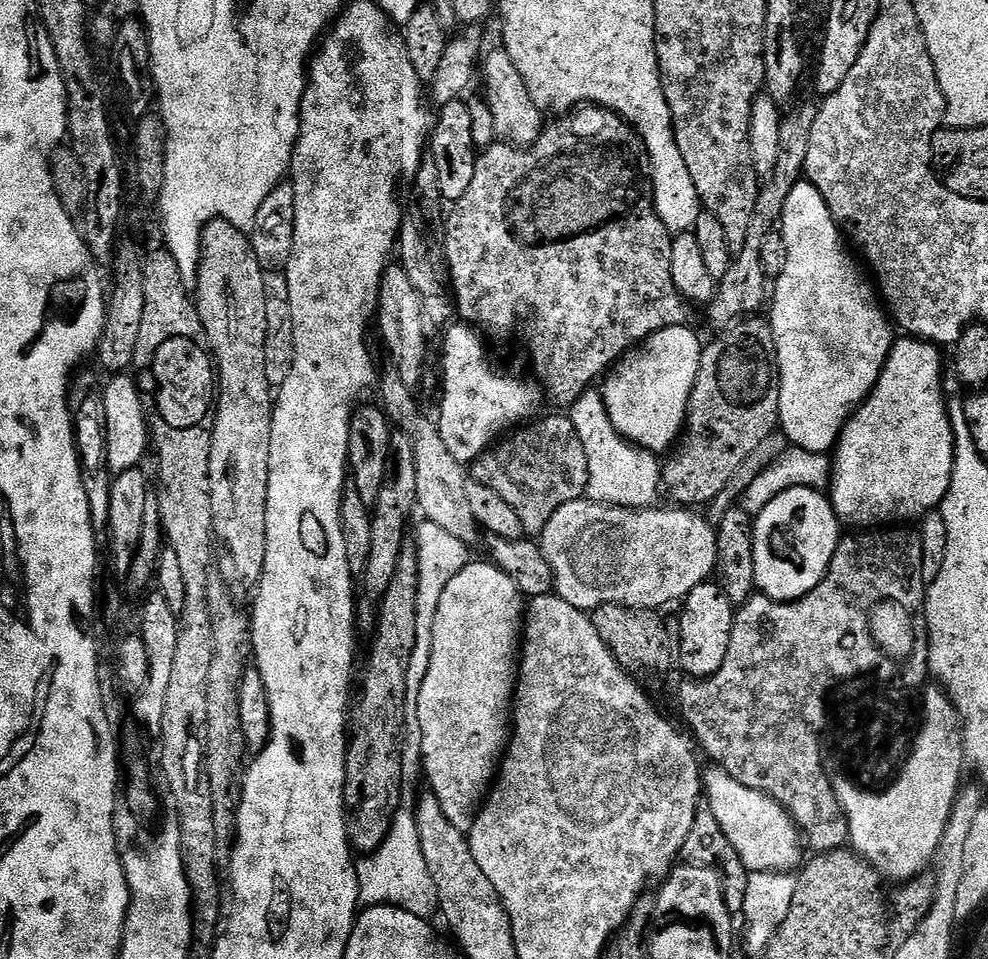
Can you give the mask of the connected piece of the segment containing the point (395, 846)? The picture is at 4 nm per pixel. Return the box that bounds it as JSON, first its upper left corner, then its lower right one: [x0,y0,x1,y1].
[356,811,437,918]

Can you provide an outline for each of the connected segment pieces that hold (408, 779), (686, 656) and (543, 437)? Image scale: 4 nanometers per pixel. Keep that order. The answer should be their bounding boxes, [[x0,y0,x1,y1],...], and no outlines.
[[402,521,470,785],[678,582,734,678],[470,415,590,538]]

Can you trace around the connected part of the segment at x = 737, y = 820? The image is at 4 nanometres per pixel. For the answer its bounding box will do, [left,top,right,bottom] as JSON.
[702,766,806,874]

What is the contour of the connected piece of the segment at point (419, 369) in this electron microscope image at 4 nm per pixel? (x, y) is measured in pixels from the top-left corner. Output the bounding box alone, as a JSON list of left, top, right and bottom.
[376,262,428,389]

